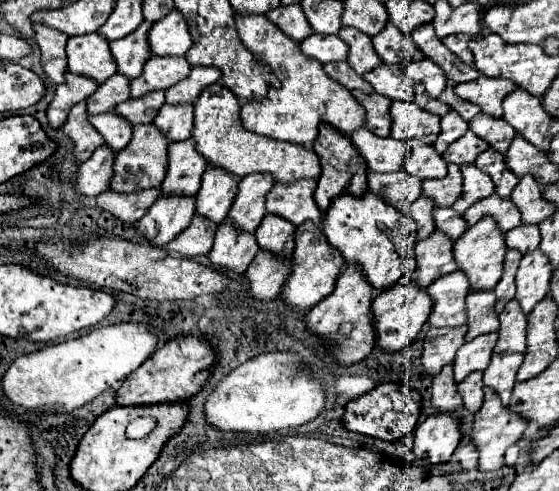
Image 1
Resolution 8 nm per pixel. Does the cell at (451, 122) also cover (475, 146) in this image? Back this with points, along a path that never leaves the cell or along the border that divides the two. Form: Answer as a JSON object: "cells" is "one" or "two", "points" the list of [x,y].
{"cells":"two","points":[[442,155],[455,140],[461,138],[470,129]]}

